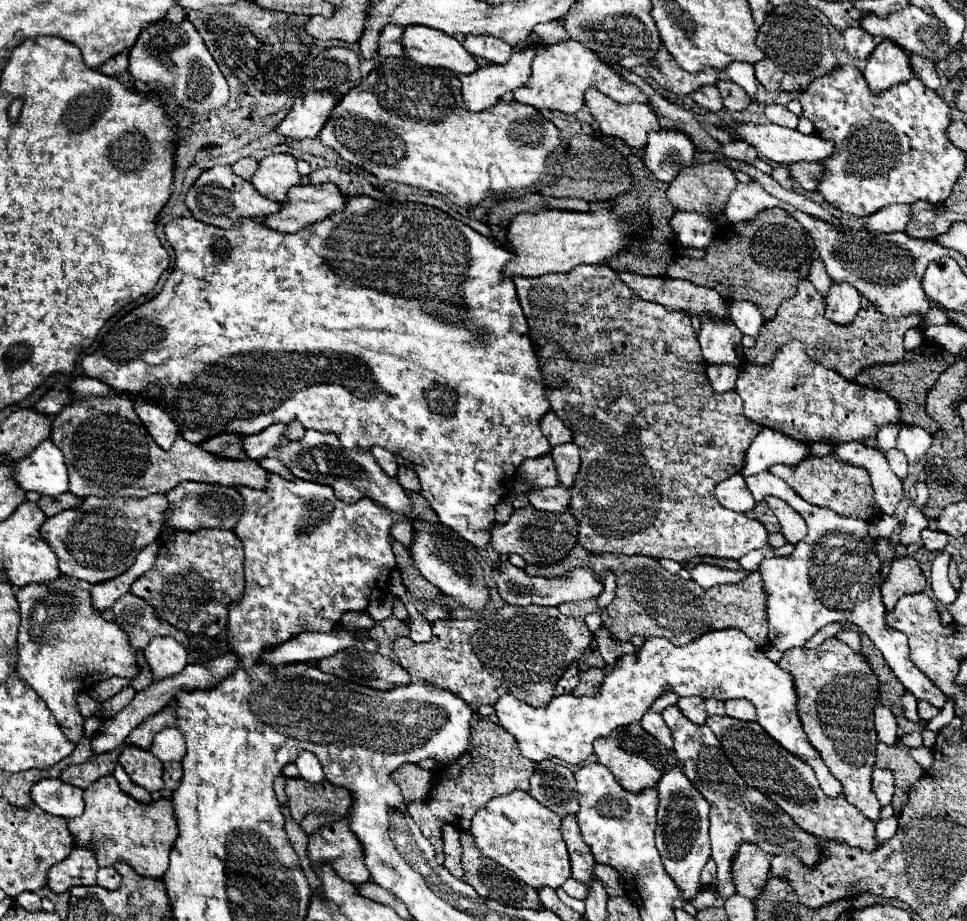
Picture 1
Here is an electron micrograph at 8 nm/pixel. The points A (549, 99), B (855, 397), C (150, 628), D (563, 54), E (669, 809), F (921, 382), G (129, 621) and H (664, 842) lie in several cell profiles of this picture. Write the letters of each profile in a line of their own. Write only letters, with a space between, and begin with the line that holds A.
A D
B
C G
E H
F

